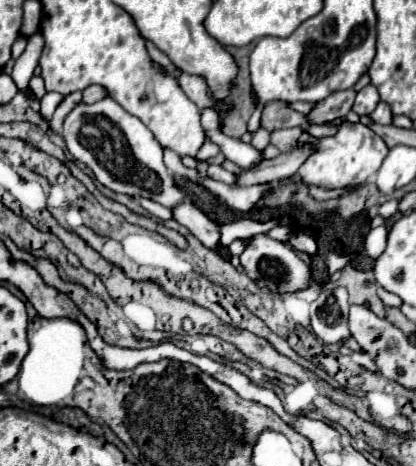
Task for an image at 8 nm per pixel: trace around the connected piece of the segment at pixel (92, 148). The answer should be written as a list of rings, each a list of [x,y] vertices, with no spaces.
[[[104,98],[94,104],[76,104],[66,116],[62,138],[74,160],[86,164],[96,180],[114,192],[128,196],[146,196],[158,204],[172,208],[184,200],[184,192],[176,186],[162,162],[162,146],[152,138],[152,132],[116,100]]]

